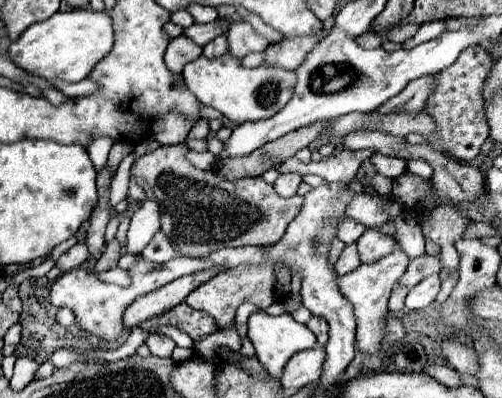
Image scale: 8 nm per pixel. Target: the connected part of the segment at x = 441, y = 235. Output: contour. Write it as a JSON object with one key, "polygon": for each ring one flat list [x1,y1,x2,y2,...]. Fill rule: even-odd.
{"polygon":[[435,207,429,217,421,223,423,235,441,247,441,261,445,269,455,269,459,265,459,253,453,243,463,237,469,217,457,207]]}

